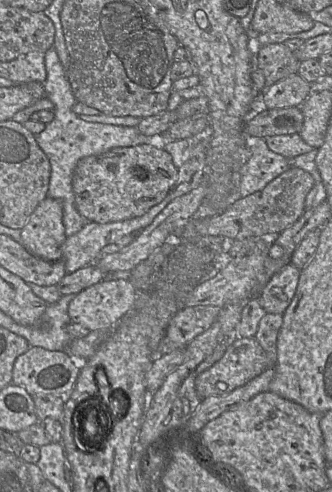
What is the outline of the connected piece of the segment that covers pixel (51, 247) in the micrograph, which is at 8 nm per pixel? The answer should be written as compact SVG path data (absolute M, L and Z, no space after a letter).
M47 196L38 204L20 231L20 243L31 254L47 261L62 259L67 236L61 201Z

